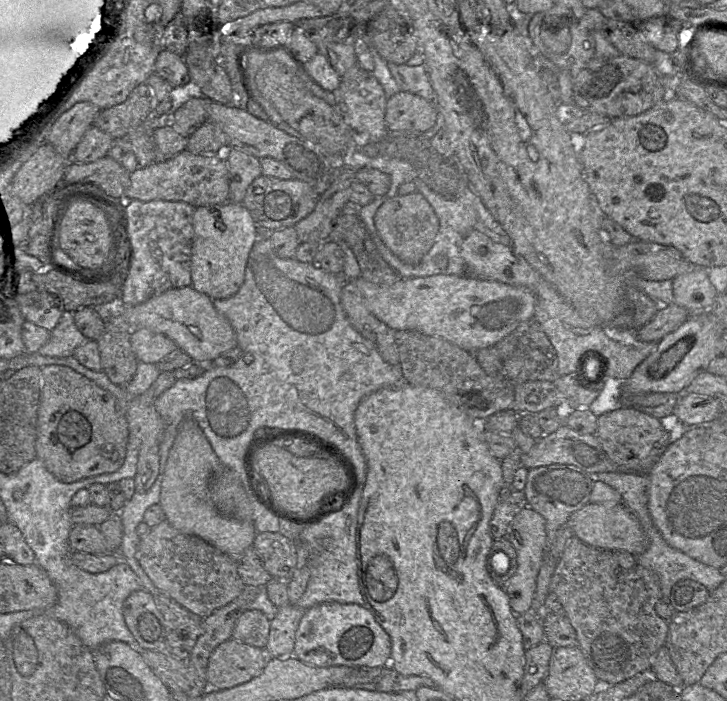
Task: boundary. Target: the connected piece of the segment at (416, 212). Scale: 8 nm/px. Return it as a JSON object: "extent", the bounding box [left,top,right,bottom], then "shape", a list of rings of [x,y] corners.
{"extent":[374,192,439,264],"shape":[[[419,192],[386,199],[374,218],[377,232],[384,244],[401,261],[418,264],[433,246],[439,231],[439,220],[429,202]]]}

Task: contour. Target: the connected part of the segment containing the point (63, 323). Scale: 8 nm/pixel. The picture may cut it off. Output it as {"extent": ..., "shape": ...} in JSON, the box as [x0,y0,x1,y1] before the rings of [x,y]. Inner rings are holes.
{"extent":[37,312,87,357],"shape":[[[65,312],[61,321],[50,331],[48,342],[37,352],[48,357],[67,357],[87,339],[73,321],[73,312]]]}

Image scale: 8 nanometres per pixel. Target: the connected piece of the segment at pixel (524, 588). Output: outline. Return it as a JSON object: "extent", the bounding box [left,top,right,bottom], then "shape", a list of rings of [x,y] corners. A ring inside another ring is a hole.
{"extent":[501,507,547,615],"shape":[[[531,507],[518,511],[509,525],[505,537],[512,543],[517,553],[517,569],[515,574],[501,587],[509,597],[509,604],[516,615],[528,612],[536,590],[536,579],[543,562],[547,534],[544,517]]]}

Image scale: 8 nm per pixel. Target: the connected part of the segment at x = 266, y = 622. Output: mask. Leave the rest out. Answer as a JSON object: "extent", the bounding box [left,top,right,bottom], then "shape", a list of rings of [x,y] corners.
{"extent":[232,610,271,648],"shape":[[[245,610],[237,619],[232,638],[259,648],[265,648],[271,621],[260,610]]]}

